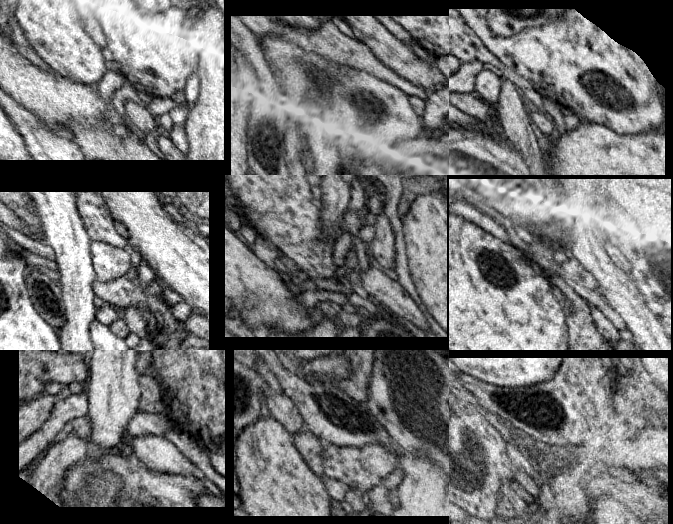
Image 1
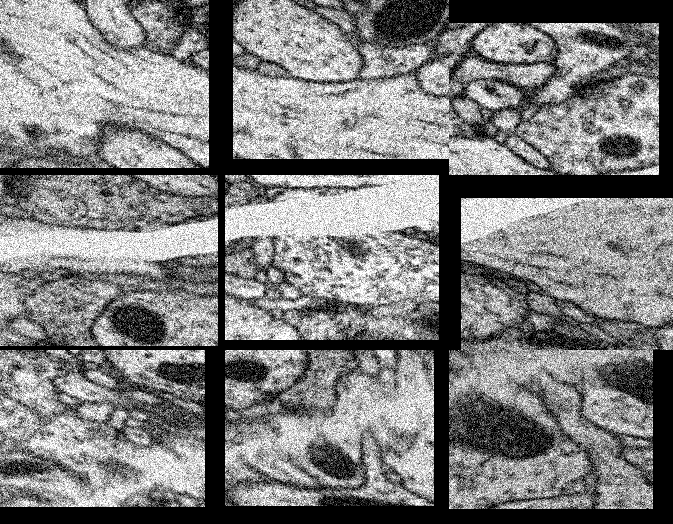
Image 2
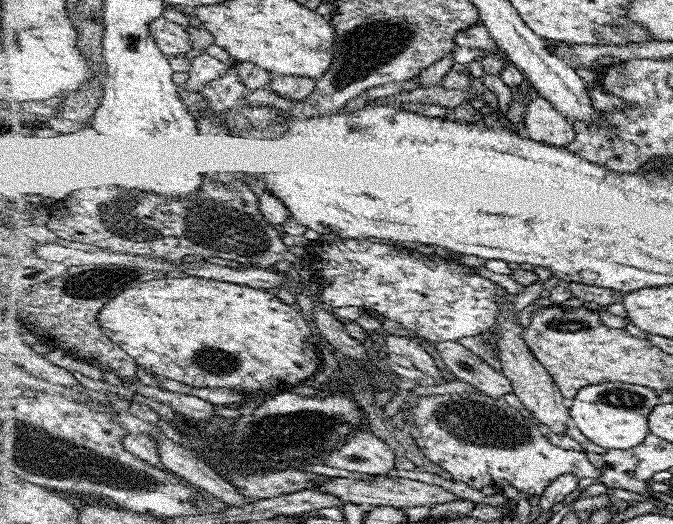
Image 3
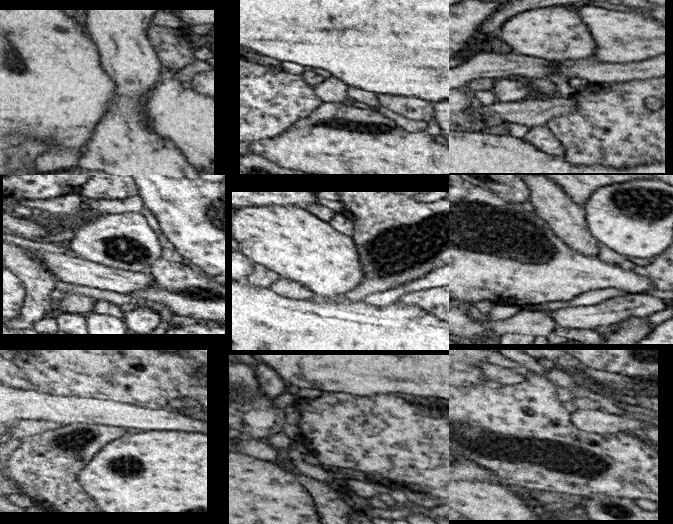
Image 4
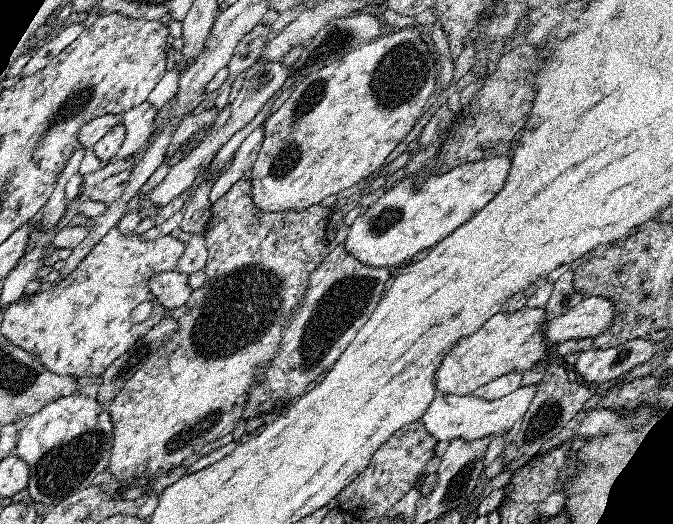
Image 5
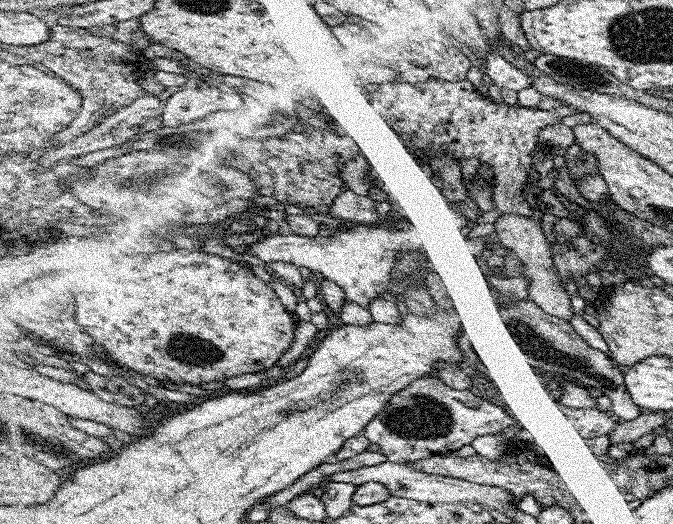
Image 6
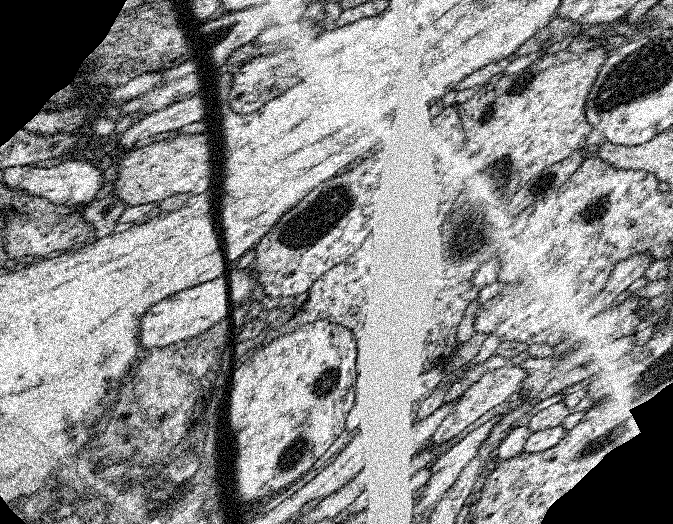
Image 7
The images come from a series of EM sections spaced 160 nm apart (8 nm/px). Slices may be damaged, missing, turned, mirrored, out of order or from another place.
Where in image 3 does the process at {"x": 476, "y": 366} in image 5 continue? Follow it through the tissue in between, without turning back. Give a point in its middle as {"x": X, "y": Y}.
{"x": 254, "y": 26}

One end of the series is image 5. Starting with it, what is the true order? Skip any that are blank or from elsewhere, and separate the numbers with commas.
5, 7, 2, 4, 3, 1, 6

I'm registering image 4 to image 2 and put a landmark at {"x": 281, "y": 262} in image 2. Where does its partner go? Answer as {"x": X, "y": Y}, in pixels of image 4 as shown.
{"x": 298, "y": 430}

